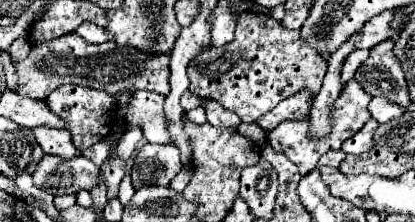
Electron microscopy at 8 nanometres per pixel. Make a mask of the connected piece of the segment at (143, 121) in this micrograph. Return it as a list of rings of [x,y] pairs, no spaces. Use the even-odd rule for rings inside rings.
[[[152,91],[132,93],[130,111],[126,113],[126,129],[140,127],[150,143],[170,143],[166,133],[164,95]]]

